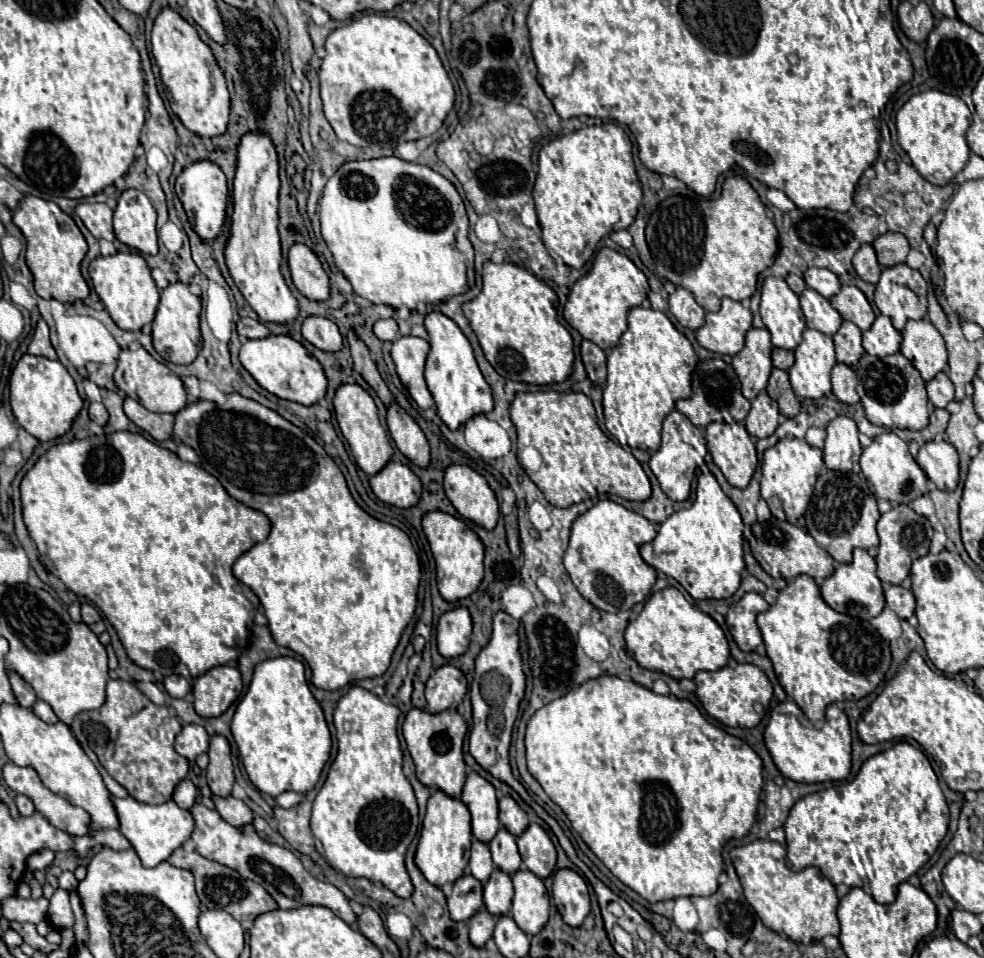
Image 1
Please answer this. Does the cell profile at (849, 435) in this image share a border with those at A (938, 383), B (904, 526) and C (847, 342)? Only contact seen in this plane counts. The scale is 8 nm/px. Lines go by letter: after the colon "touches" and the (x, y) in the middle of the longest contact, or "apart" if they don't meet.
A: apart
B: apart
C: apart

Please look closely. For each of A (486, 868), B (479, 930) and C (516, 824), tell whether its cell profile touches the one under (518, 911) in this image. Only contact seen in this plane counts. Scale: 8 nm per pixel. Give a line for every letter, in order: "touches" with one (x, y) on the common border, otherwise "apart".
A: apart
B: apart
C: apart

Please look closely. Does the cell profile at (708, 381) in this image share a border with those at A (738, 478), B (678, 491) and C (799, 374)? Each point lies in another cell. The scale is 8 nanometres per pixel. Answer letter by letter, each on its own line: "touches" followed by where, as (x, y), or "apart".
A: touches (723, 422)
B: touches (689, 419)
C: apart

